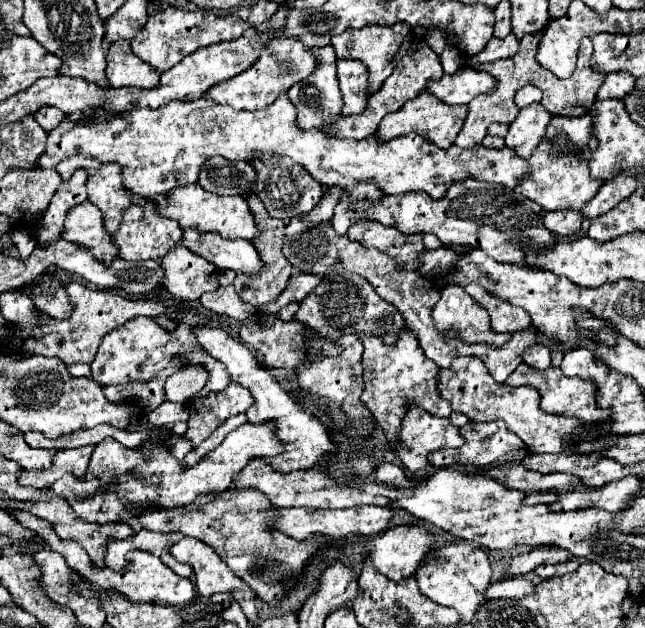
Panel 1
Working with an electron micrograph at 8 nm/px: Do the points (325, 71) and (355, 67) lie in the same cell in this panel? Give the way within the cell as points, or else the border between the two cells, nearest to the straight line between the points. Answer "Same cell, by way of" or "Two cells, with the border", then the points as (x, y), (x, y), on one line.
Two cells, with the border (338, 60), (336, 66), (337, 79), (342, 93), (342, 114)

